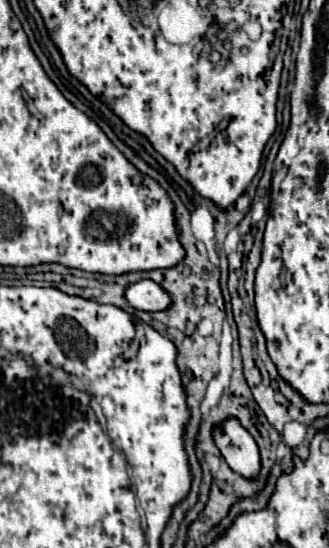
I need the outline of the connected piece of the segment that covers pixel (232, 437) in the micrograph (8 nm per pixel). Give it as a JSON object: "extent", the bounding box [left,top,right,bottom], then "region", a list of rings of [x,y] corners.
{"extent":[213,418,261,478],"region":[[[227,418],[213,428],[213,440],[231,470],[245,478],[255,478],[261,468],[259,448],[253,436],[237,418]]]}

